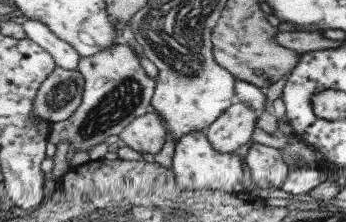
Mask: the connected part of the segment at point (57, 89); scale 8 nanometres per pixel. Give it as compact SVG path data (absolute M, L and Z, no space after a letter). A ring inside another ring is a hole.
M57 66L40 85L33 113L42 124L56 124L70 119L81 105L85 80L78 70Z

